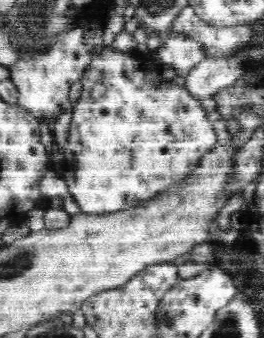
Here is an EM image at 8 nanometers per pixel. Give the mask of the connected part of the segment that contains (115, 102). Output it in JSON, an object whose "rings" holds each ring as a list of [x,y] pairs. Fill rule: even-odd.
{"rings":[[[108,46],[104,47],[101,53],[93,57],[92,62],[90,62],[88,68],[84,71],[83,77],[80,80],[82,96],[76,102],[74,110],[72,110],[70,134],[68,134],[68,140],[66,140],[68,146],[70,146],[70,150],[74,150],[78,154],[78,166],[76,166],[76,162],[72,166],[66,164],[66,172],[64,172],[69,193],[72,195],[73,200],[77,202],[82,213],[102,216],[108,213],[118,213],[123,210],[138,208],[138,206],[144,204],[144,202],[148,202],[148,200],[152,200],[158,194],[168,192],[178,182],[182,182],[184,178],[190,176],[198,168],[199,162],[213,150],[217,142],[212,122],[208,121],[206,110],[202,107],[200,99],[190,95],[184,85],[173,84],[172,81],[162,79],[160,76],[157,76],[157,81],[150,80],[148,78],[150,65],[146,59],[138,59],[134,55],[130,55],[130,53],[122,53]]]}

